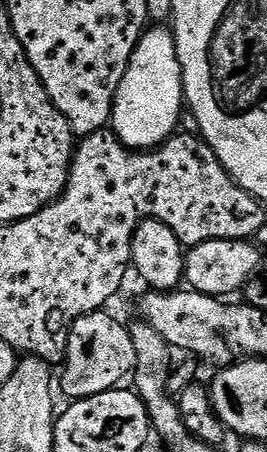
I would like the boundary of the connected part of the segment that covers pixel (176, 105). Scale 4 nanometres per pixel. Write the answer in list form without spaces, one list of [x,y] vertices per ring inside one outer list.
[[[167,27],[148,28],[139,38],[125,79],[121,79],[121,87],[117,87],[109,129],[128,149],[150,151],[162,145],[180,128],[179,116],[185,113],[183,72],[175,35],[170,28],[163,28]]]

